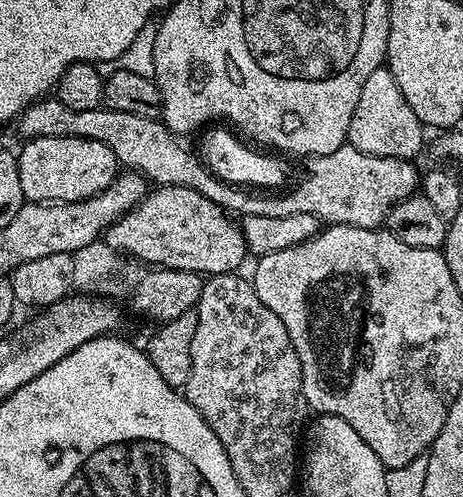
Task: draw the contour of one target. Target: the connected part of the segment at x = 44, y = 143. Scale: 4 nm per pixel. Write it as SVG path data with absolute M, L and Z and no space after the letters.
M31 138L24 145L17 154L19 184L23 184L26 199L31 202L82 202L85 198L104 192L119 173L117 157L111 152L111 148L107 148L107 144L99 144L99 140Z

